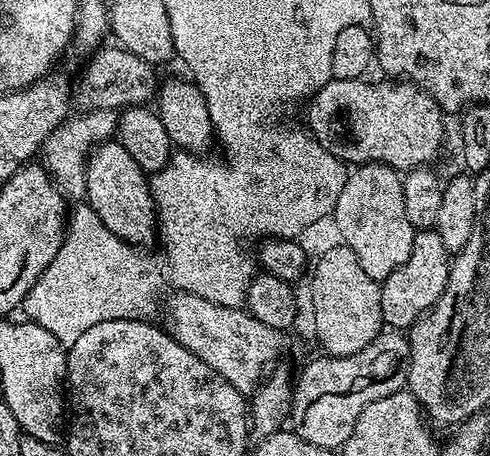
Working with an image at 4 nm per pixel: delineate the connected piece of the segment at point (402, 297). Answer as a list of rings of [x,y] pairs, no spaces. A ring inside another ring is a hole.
[[[435,229],[419,231],[414,236],[414,248],[410,248],[410,260],[380,283],[384,326],[404,332],[424,317],[446,288],[449,265],[450,255],[446,244],[442,244],[442,236],[438,236]]]

